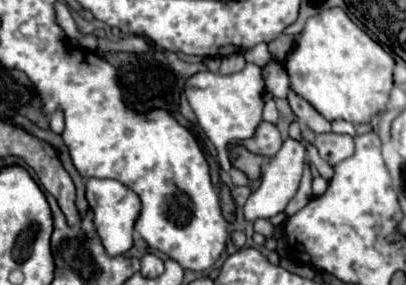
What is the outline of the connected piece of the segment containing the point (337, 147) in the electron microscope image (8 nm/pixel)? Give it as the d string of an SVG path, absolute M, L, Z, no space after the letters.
M333 132L317 134L315 148L329 166L337 166L345 158L353 156L353 138L347 134L333 134Z

